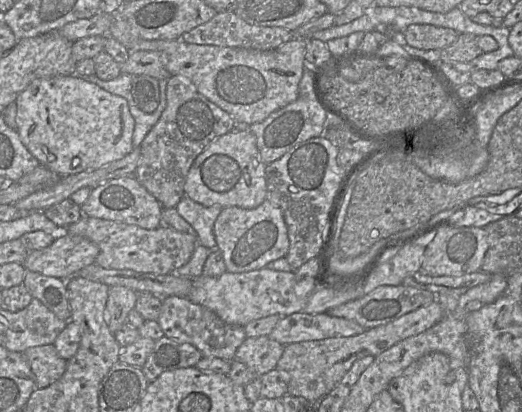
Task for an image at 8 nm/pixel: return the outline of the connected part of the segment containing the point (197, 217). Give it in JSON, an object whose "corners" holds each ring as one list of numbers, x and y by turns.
{"corners":[[184,195,176,206,178,214,188,222,197,234,197,244,209,250,216,249,214,223,222,211,220,205,205,207]]}

